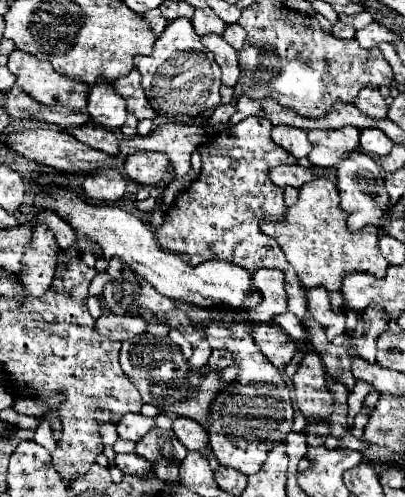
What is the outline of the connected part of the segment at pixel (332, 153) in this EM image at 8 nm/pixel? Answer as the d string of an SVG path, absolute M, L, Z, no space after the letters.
M353 126L341 130L309 130L307 134L313 144L309 160L319 168L333 168L341 158L359 148L357 130Z

